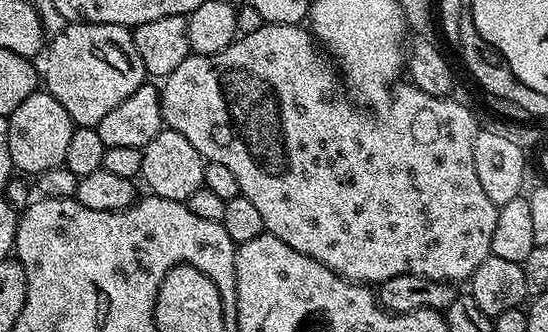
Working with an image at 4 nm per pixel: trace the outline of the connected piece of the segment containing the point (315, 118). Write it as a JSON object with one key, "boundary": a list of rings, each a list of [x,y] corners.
{"boundary":[[[264,24],[261,30],[257,30],[253,34],[249,34],[248,36],[240,35],[230,46],[217,54],[209,54],[208,56],[192,54],[187,56],[185,62],[181,62],[181,66],[177,66],[177,70],[173,70],[173,74],[169,74],[162,81],[159,88],[159,105],[161,106],[164,125],[171,128],[177,134],[185,134],[185,138],[189,138],[189,142],[201,153],[204,161],[212,160],[213,162],[222,162],[224,166],[229,166],[229,171],[237,177],[240,196],[249,198],[249,202],[253,202],[253,206],[257,206],[257,211],[261,213],[261,222],[264,229],[270,235],[281,238],[281,242],[285,242],[285,246],[293,246],[293,250],[301,250],[301,254],[305,254],[309,258],[321,262],[329,270],[337,273],[338,276],[344,276],[346,280],[366,282],[371,286],[378,286],[389,278],[397,278],[397,274],[421,274],[423,278],[433,278],[434,280],[444,282],[470,281],[471,276],[477,270],[477,266],[481,266],[481,262],[485,262],[485,258],[491,255],[493,230],[497,230],[497,218],[499,217],[500,210],[500,205],[489,202],[489,194],[485,194],[485,190],[481,186],[481,181],[477,179],[477,166],[473,166],[473,142],[481,130],[481,124],[475,121],[474,114],[461,101],[434,96],[433,94],[425,94],[425,90],[421,90],[416,84],[410,82],[396,83],[389,93],[389,99],[386,101],[385,107],[387,109],[384,112],[377,113],[376,116],[371,112],[362,112],[358,108],[358,106],[360,107],[358,103],[355,103],[356,105],[350,104],[347,101],[346,95],[348,96],[348,93],[345,91],[344,85],[341,83],[341,78],[333,67],[332,61],[324,55],[315,37],[311,35],[306,27],[297,24]]]}

